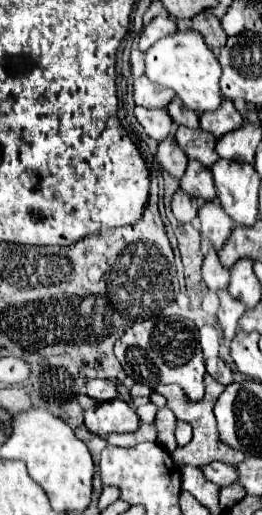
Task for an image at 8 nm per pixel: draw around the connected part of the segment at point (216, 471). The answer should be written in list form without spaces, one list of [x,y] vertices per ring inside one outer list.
[[[211,463],[211,465],[201,467],[201,471],[203,471],[203,475],[205,475],[209,481],[213,481],[213,483],[217,483],[217,485],[221,485],[221,487],[237,481],[237,469],[235,469],[235,465]]]

